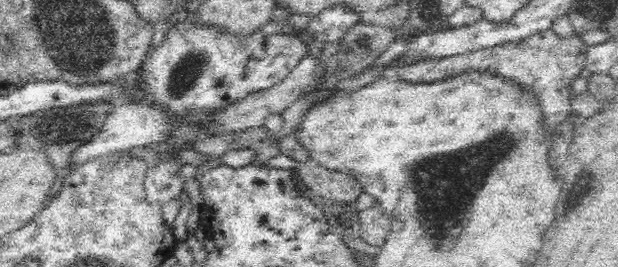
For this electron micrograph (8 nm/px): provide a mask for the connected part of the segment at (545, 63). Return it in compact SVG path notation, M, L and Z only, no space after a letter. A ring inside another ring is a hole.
M552 28L545 29L519 42L505 42L490 48L471 51L442 57L430 56L416 62L400 65L397 68L400 80L414 83L430 83L440 81L466 70L480 70L496 72L506 78L521 82L524 87L532 89L541 99L544 117L550 125L558 121L566 121L572 110L572 83L581 75L586 74L586 53L588 46L573 34L562 38ZM550 115L550 117L548 117ZM560 115L560 117L556 117Z

